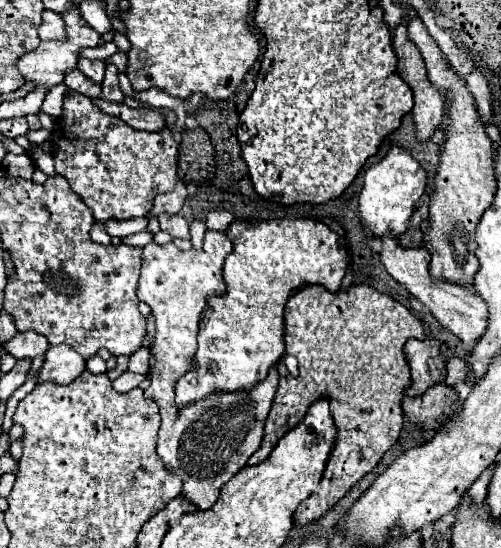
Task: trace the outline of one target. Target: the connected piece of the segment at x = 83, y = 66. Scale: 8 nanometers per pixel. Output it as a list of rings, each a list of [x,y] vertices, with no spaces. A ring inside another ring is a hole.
[[[80,58],[78,60],[78,70],[84,74],[84,76],[88,76],[92,82],[102,82],[102,78],[104,78],[104,62],[102,60],[86,60],[86,58]]]

